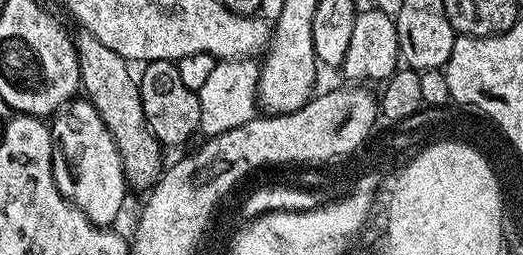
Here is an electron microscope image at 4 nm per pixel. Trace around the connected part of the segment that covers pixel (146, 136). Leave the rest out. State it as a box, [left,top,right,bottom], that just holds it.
[73,30,164,189]

